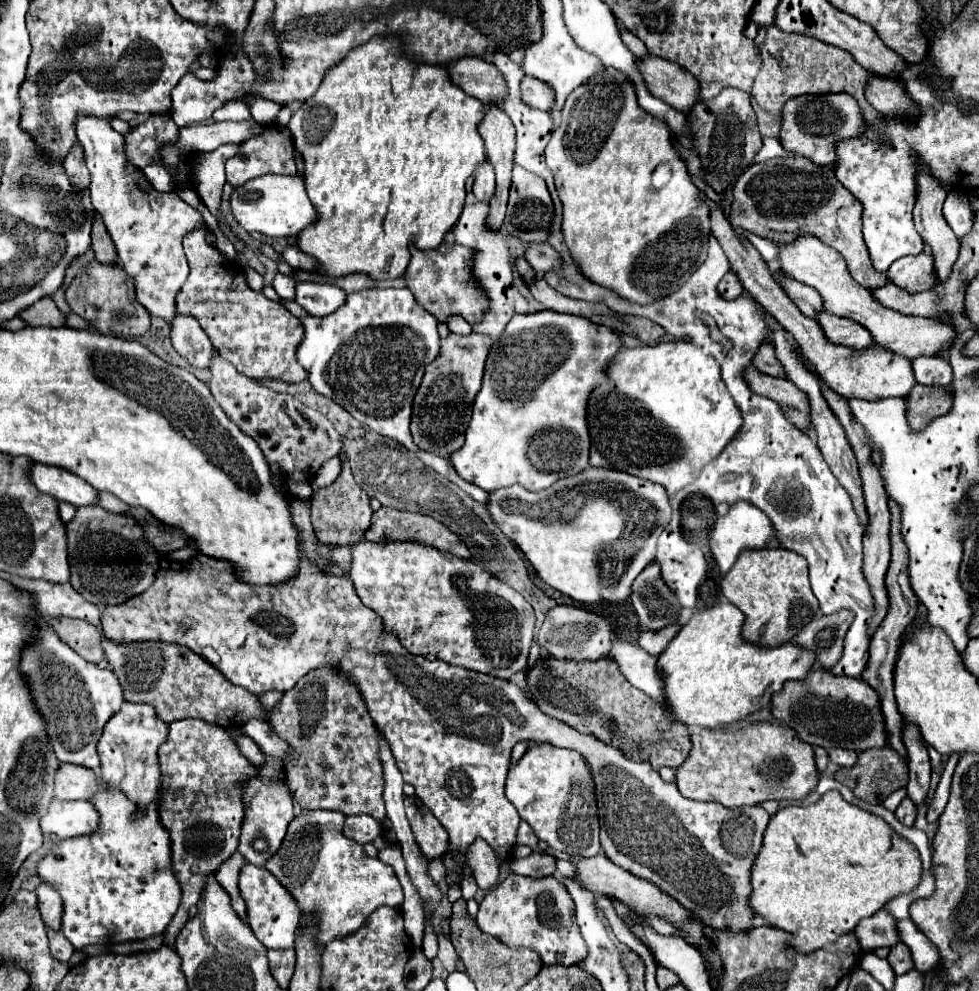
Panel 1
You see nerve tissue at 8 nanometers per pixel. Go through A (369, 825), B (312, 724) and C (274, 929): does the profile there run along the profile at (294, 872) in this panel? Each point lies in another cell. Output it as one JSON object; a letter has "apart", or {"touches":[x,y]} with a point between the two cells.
{"A":{"touches":[346,836]},"B":{"touches":[325,809]},"C":{"touches":[287,890]}}

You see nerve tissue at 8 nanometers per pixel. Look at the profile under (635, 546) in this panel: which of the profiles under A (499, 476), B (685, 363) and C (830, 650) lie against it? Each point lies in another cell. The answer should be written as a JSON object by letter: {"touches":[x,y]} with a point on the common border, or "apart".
{"A":{"touches":[539,490]},"B":{"touches":[635,476]},"C":"apart"}

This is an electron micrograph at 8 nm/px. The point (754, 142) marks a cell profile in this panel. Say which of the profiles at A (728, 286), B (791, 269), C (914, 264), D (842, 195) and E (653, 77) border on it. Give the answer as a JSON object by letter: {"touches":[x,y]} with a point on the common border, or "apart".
{"A":"apart","B":"apart","C":"apart","D":{"touches":[741,174]},"E":{"touches":[693,107]}}

